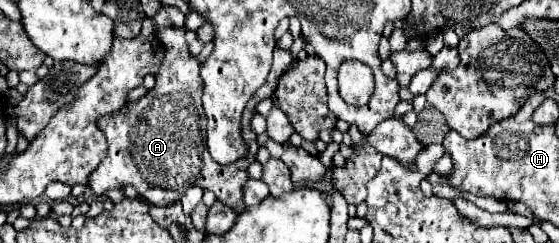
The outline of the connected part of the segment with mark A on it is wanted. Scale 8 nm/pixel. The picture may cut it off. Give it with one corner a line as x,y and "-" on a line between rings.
165,27
165,29
157,29
157,39
159,43
163,45
165,49
165,57
163,57
163,63
155,75
155,87
151,91
147,91
145,97
141,97
139,101
135,103
127,103
123,109
119,109
117,113
111,113
111,115
103,115
97,125
99,129
105,133
107,137
107,145
109,145
109,151
107,151
107,157
101,161
101,165
97,167
97,171
91,173
91,179
89,179
89,187
95,195
101,195
105,193
107,189
121,189
121,185
133,185
137,189
137,193
149,201
151,205
171,205
175,201
181,199
183,191
187,187
191,187
191,183
203,187
203,189
211,189
217,197
217,201
225,203
227,207
231,207
233,211
243,211
243,193
241,193
241,187
243,187
243,179
249,179
247,175
247,165
251,161
255,161
255,153
259,149
257,143
257,135
251,131
249,127
249,121
255,113
255,105
261,101
261,99
267,99
273,95
275,91
275,83
277,79
291,67
291,63
295,61
293,55
289,51
283,51
283,49
275,49
273,53
273,65
271,65
271,71
269,71
269,79
265,83
265,87
261,87
253,97
251,101
247,103
247,109
244,109
241,120
241,137
245,139
247,143
247,157
239,159
237,163
231,163
231,165
219,165
211,159
205,143
203,143
203,131
205,131
205,119
203,119
203,107
201,107
201,83
199,83
199,61
189,53
189,47
185,43
185,29
177,29
177,27

